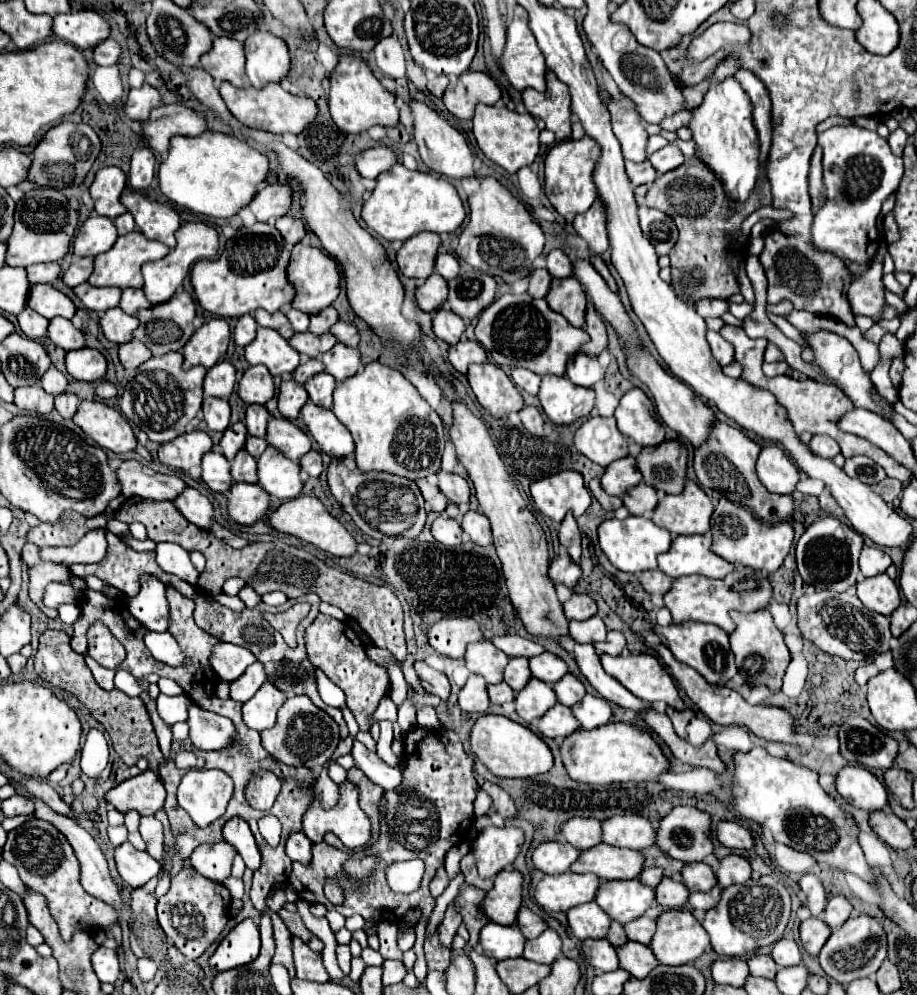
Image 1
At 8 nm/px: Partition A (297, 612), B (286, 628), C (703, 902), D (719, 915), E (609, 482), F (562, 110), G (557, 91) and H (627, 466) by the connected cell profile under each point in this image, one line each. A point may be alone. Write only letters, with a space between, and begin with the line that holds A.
A B
C
D
E H
F G

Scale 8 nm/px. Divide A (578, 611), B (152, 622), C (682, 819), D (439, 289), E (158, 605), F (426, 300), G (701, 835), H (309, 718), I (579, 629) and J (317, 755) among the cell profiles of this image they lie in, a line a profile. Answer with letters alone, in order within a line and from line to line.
A
B E
C G
D F
H J
I

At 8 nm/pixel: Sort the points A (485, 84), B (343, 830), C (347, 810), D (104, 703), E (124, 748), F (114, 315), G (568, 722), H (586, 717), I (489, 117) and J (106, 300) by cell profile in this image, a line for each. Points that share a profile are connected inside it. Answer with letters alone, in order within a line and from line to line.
A
B C
D E
F
G
H
I
J

